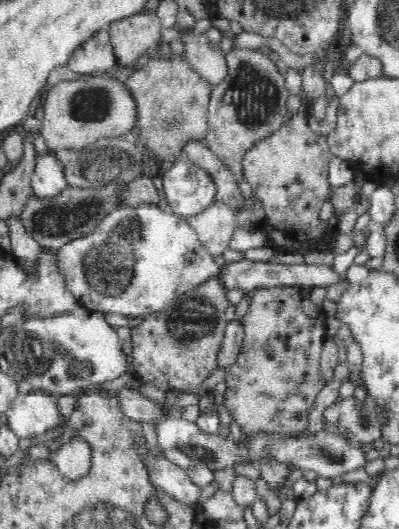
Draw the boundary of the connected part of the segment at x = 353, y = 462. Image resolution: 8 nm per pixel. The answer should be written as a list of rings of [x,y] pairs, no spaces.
[[[176,416],[174,419],[162,420],[160,427],[157,427],[158,439],[162,443],[162,448],[166,451],[166,456],[170,461],[177,463],[184,470],[192,465],[204,465],[213,471],[224,471],[224,469],[234,469],[240,465],[253,465],[260,467],[261,463],[270,462],[280,466],[290,465],[291,470],[301,469],[304,471],[314,471],[316,475],[322,477],[338,477],[348,471],[354,471],[364,467],[365,453],[359,445],[348,443],[344,434],[336,435],[328,431],[316,431],[310,433],[307,429],[298,432],[266,432],[261,430],[252,434],[243,433],[240,441],[234,441],[232,437],[220,437],[218,434],[206,434],[200,432],[195,427],[194,421],[186,420]]]

